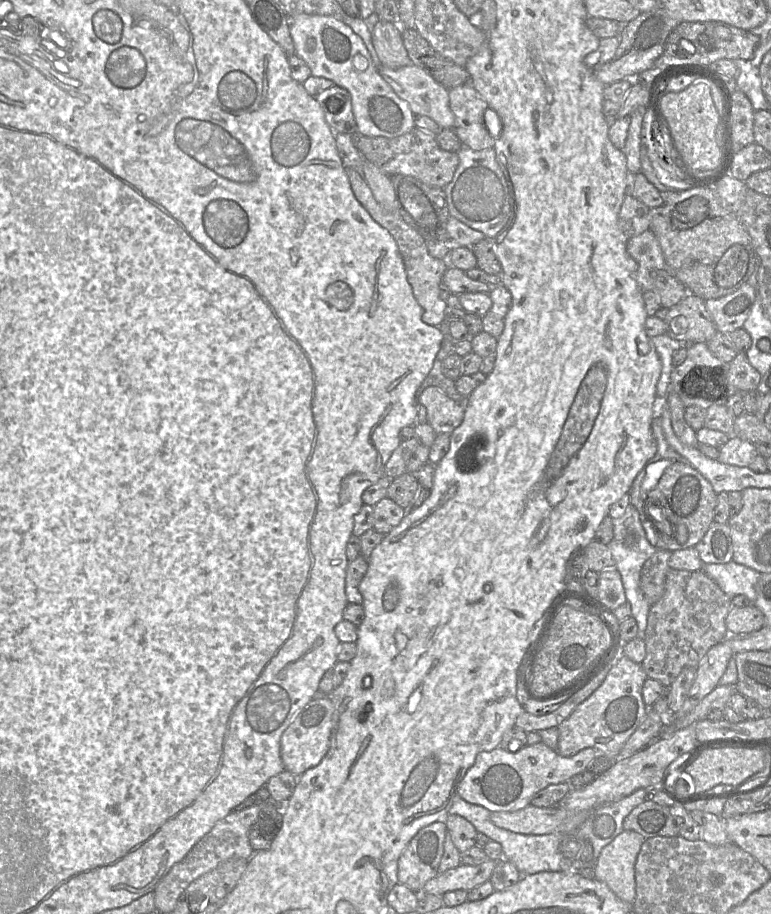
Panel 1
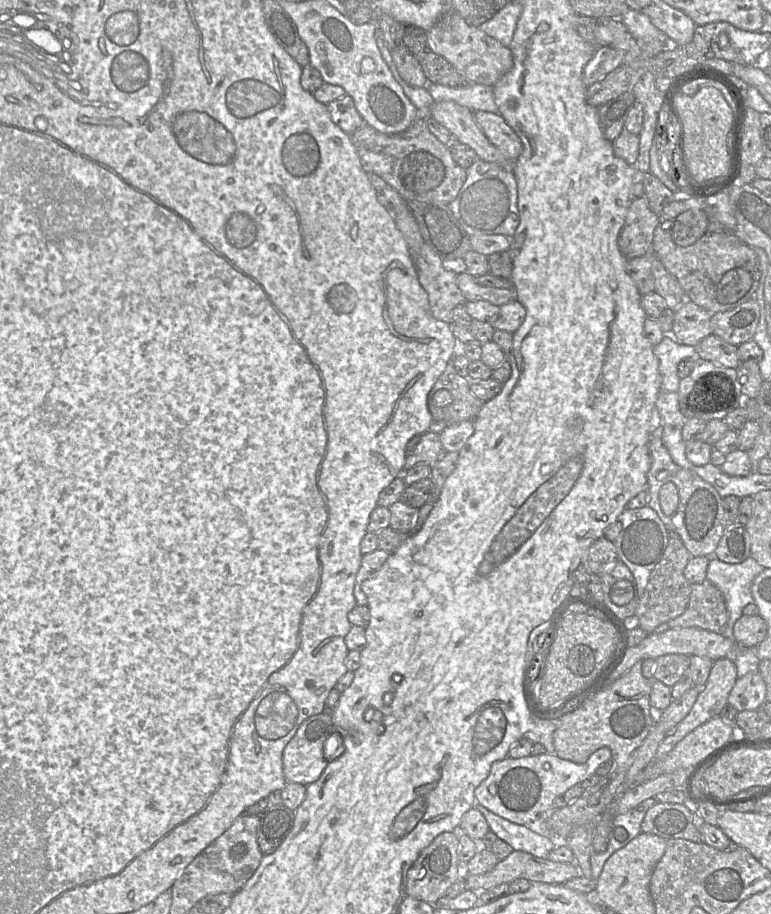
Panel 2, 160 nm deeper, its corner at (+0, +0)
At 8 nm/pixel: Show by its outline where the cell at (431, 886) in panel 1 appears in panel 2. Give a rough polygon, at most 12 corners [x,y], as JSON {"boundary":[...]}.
{"boundary":[[514,850],[491,871],[468,875],[479,893],[519,878],[564,884],[579,876],[575,863]]}

